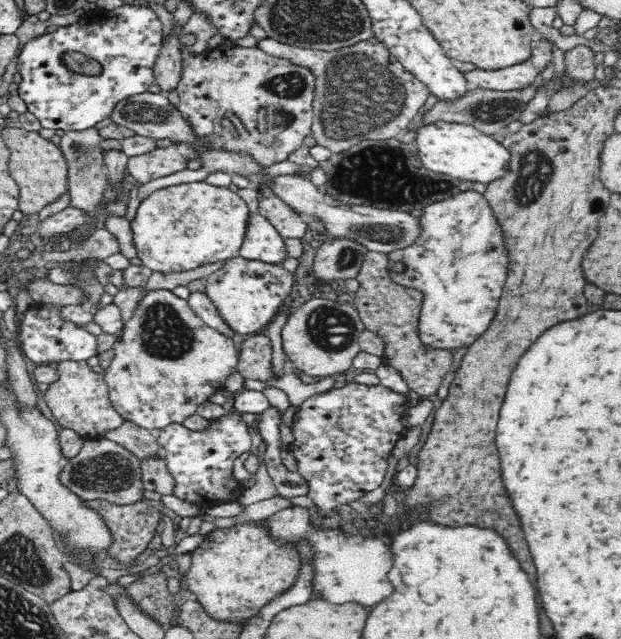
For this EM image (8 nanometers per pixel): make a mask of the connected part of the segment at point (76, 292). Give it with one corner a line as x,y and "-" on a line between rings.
38,278
37,281
29,283
27,290
33,301
47,302
48,304
61,305
83,305
87,301
87,294
81,286
75,284
61,285
52,283
50,280

